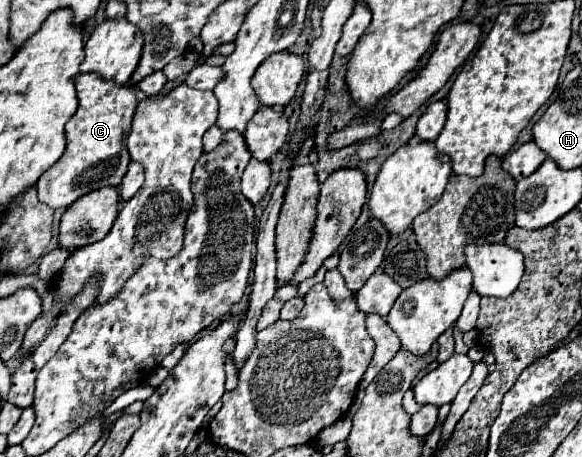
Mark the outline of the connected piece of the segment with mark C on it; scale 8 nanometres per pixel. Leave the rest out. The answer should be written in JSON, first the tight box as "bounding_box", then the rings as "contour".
{"bounding_box":[36,73,138,209],"contour":[[[86,73],[78,75],[76,91],[78,111],[66,123],[66,151],[60,161],[52,165],[36,183],[38,199],[52,209],[66,209],[78,197],[94,189],[118,187],[130,163],[126,135],[130,135],[134,107],[138,105],[136,91],[132,87],[118,87],[118,83],[106,83],[106,79],[98,79],[98,75]]]}

